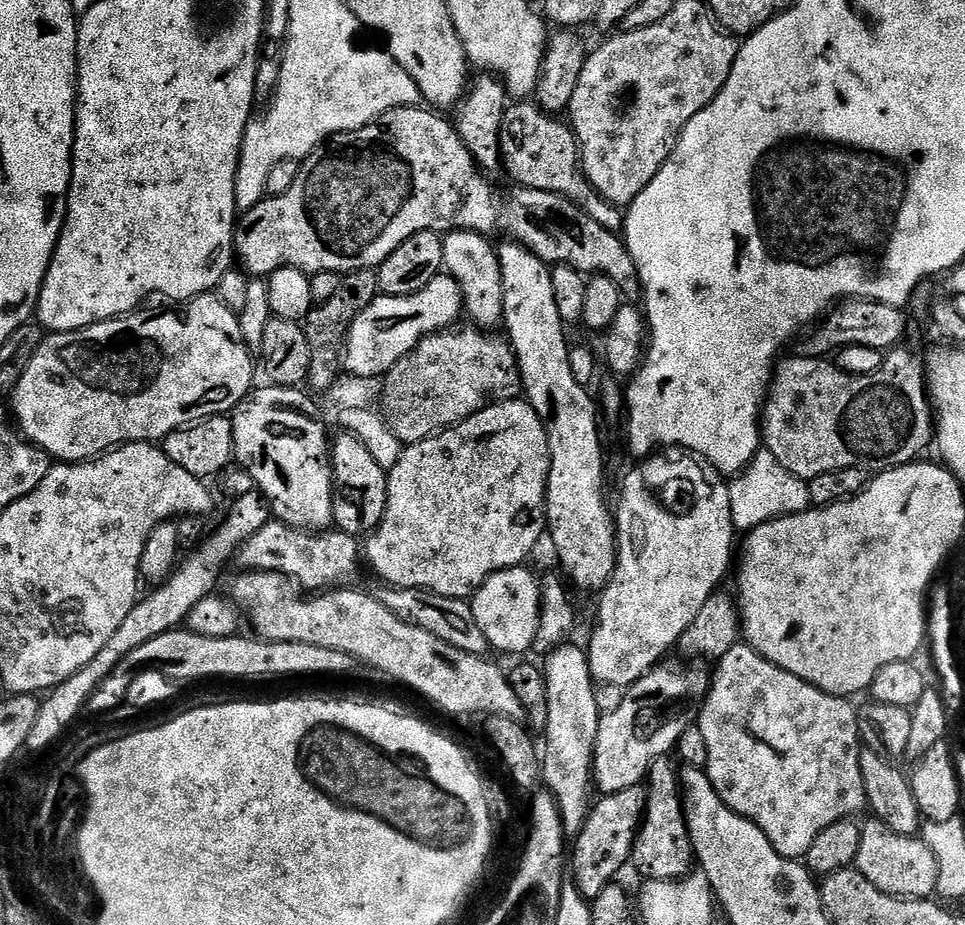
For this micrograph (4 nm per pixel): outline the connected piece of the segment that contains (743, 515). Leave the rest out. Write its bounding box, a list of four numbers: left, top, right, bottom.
[728,448,810,532]

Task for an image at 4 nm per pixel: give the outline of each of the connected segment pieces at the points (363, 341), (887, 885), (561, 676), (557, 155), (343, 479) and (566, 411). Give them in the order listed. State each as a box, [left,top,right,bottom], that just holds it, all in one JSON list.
[[342,274,463,377],[855,826,939,900],[542,642,602,838],[500,102,625,234],[330,434,388,537],[496,243,618,594]]

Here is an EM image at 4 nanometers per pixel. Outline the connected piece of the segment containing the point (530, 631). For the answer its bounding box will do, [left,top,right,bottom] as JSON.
[470,567,541,652]

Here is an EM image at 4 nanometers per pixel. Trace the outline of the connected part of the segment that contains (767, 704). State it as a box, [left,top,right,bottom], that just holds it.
[696,642,865,861]

